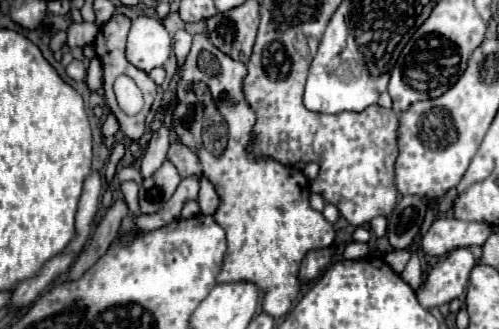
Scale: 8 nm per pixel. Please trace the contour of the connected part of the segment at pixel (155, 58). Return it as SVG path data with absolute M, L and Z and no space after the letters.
M139 16L127 38L127 60L143 70L151 72L165 64L171 52L171 36L165 26L149 16Z

